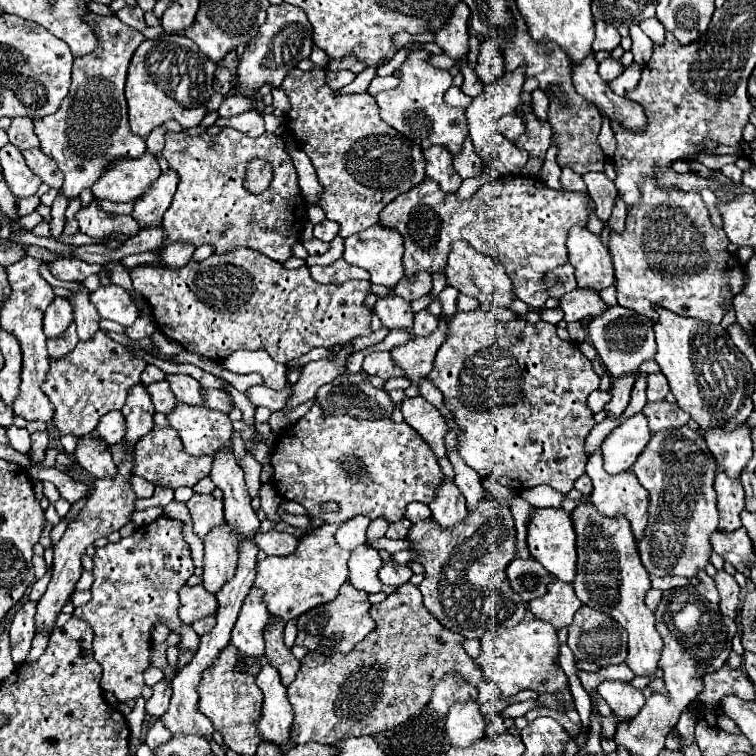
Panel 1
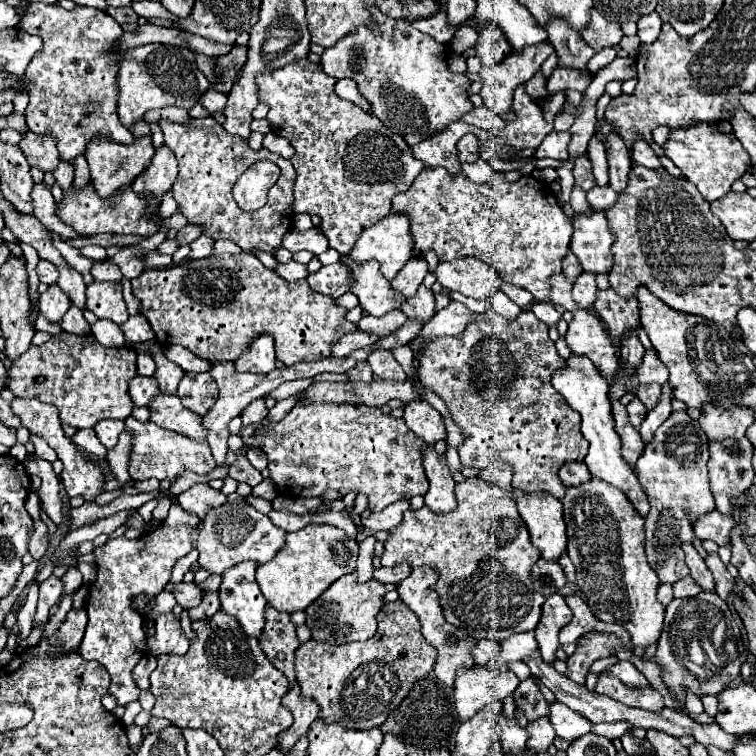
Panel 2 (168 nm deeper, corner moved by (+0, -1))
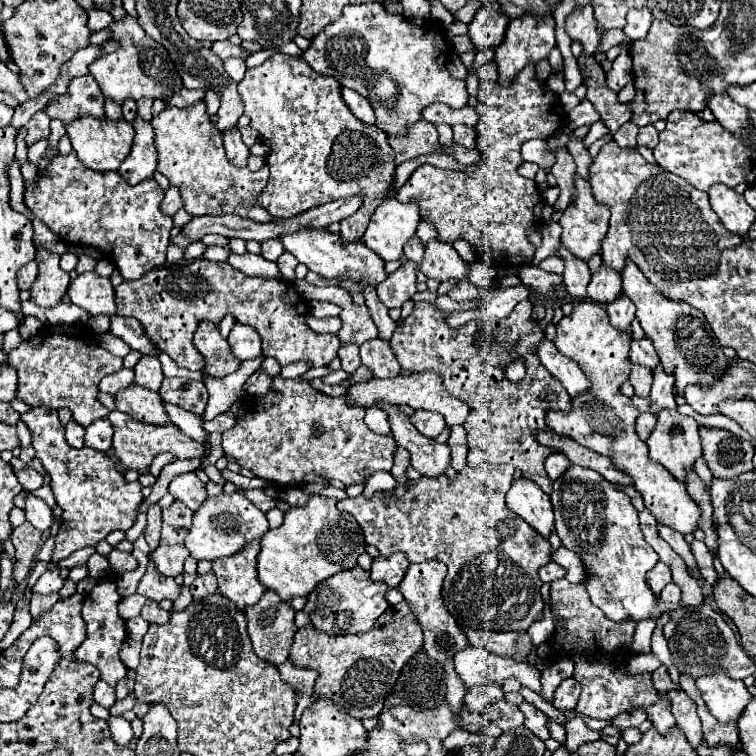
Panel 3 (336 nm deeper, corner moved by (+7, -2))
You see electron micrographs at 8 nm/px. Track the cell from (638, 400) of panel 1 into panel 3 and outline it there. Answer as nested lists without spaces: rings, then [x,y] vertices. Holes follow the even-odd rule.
[[[649,412],[639,414],[639,418],[637,418],[635,426],[637,426],[637,434],[639,434],[639,438],[641,438],[641,440],[645,440],[645,438],[651,434],[651,430],[655,428],[655,416],[653,416],[653,414],[649,414]]]

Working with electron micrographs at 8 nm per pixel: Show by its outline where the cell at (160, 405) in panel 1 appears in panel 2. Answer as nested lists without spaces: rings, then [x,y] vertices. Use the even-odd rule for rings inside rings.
[[[132,377],[128,383],[128,395],[134,405],[146,407],[154,395],[158,395],[158,383],[154,383],[154,377]]]

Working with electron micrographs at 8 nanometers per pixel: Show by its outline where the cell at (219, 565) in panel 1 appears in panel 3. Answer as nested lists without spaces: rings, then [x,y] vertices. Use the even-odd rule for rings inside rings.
[[[221,494],[209,496],[205,504],[193,514],[193,526],[185,538],[185,546],[195,560],[209,560],[215,562],[217,558],[235,556],[239,554],[251,540],[263,538],[269,530],[265,514],[255,508],[243,494]]]

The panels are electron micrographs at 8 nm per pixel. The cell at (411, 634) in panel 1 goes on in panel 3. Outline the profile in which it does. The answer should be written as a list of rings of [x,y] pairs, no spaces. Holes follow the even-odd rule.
[[[403,600],[389,606],[367,634],[329,636],[317,632],[311,624],[297,630],[289,660],[297,668],[315,668],[319,672],[313,688],[313,698],[331,698],[353,718],[375,718],[383,710],[385,698],[401,674],[401,668],[423,648],[423,632],[415,622],[409,604]]]

